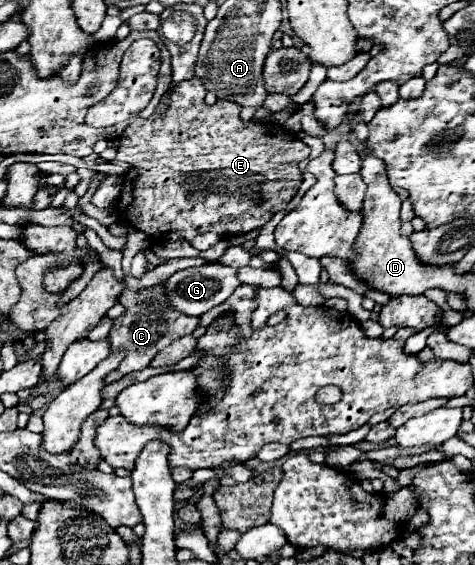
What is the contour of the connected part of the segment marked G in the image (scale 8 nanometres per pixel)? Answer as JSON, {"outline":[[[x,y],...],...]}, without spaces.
{"outline":[[[203,264],[203,266],[195,266],[195,268],[185,268],[185,270],[175,272],[171,278],[163,280],[161,290],[163,290],[163,294],[167,294],[171,308],[175,308],[187,316],[201,316],[201,314],[209,312],[211,308],[223,304],[231,296],[231,290],[235,290],[235,286],[241,284],[237,280],[235,272],[237,272],[235,268],[229,268],[223,264]]]}

